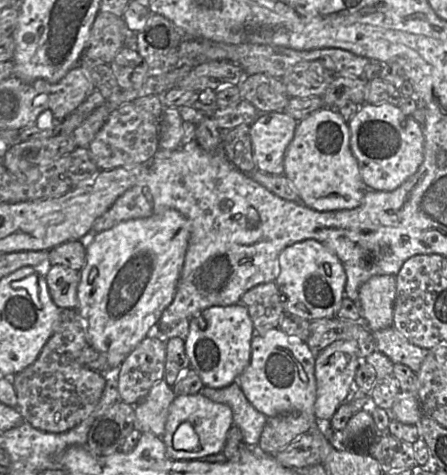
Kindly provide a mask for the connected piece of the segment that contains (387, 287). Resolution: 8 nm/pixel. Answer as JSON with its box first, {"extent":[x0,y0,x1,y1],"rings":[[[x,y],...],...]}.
{"extent":[359,275,396,331],"rings":[[[376,275],[359,289],[361,319],[371,331],[393,326],[396,298],[396,278],[392,275]]]}

